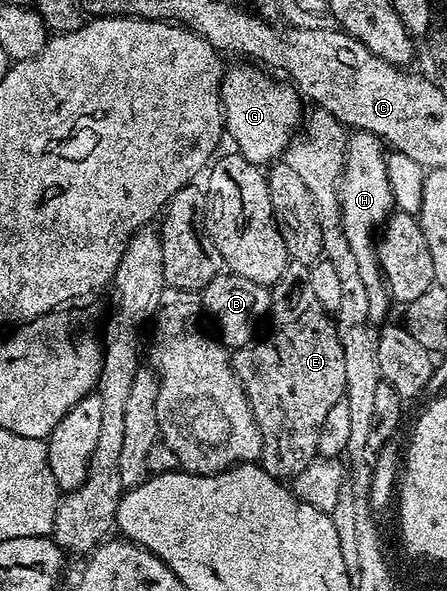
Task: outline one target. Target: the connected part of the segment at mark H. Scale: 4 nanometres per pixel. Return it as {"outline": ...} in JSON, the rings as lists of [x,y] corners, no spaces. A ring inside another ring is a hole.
{"outline":[[[352,131],[349,134],[339,192],[342,229],[345,231],[346,240],[350,243],[351,252],[358,261],[359,276],[366,285],[369,317],[372,321],[378,321],[388,311],[390,294],[388,284],[382,278],[377,259],[377,240],[374,236],[384,227],[394,211],[392,189],[388,180],[386,147],[380,136],[372,135],[369,131]],[[372,234],[374,234],[373,239]]]}

